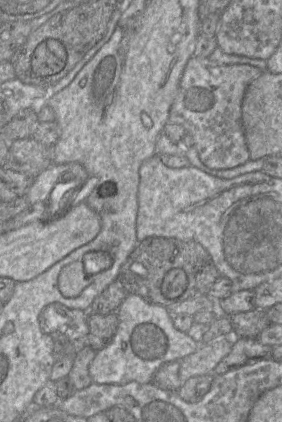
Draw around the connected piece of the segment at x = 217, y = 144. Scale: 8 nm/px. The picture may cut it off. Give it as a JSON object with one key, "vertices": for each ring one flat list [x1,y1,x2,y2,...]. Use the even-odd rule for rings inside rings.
{"vertices":[[192,57,182,74,169,123,182,125,193,137,201,162,210,169,232,169,250,160,242,126,242,102,249,84,262,71,248,64,222,65]]}

